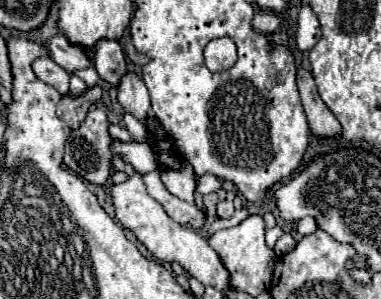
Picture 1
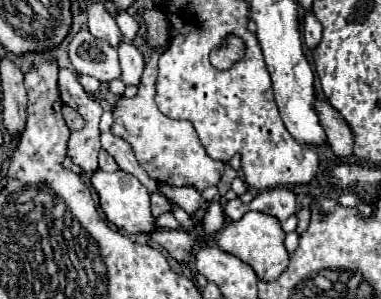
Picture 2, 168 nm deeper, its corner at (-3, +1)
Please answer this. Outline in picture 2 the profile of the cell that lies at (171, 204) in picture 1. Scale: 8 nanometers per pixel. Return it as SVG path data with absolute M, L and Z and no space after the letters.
M153 192L151 194L151 210L155 216L161 216L165 212L173 212L173 202L167 200L163 194L159 192Z

